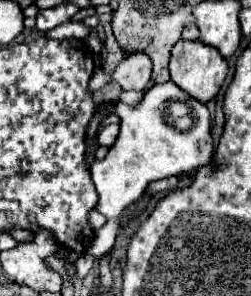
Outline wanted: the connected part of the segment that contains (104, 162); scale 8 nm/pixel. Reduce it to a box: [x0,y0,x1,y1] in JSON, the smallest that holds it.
[88,81,214,259]

